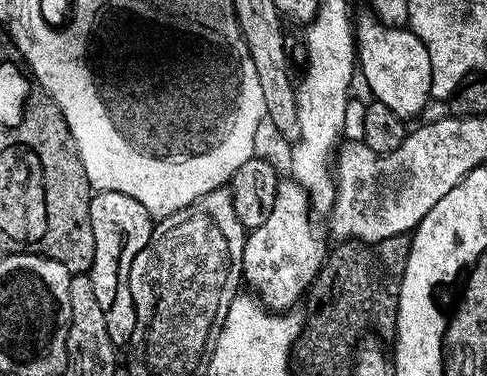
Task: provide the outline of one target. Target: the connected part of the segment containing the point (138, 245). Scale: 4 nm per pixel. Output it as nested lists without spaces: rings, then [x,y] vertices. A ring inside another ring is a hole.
[[[98,191],[91,198],[91,229],[95,233],[95,261],[93,267],[87,273],[91,277],[91,285],[95,285],[95,298],[99,300],[100,307],[103,308],[103,318],[107,324],[107,333],[111,336],[113,346],[121,349],[133,342],[135,333],[135,301],[131,301],[131,261],[147,245],[151,237],[155,220],[153,216],[143,209],[135,197],[127,197],[127,193],[115,193],[114,191]]]

